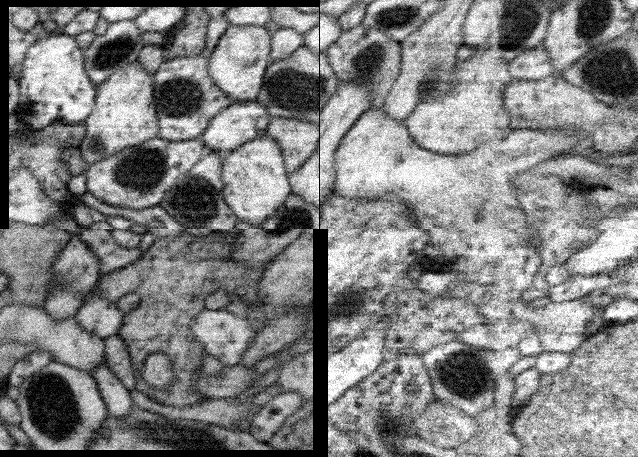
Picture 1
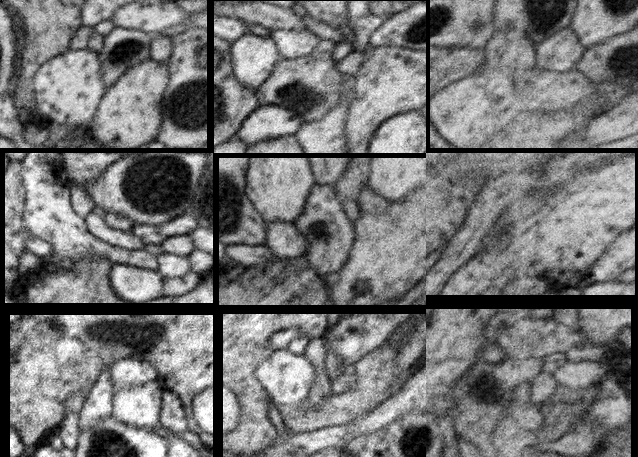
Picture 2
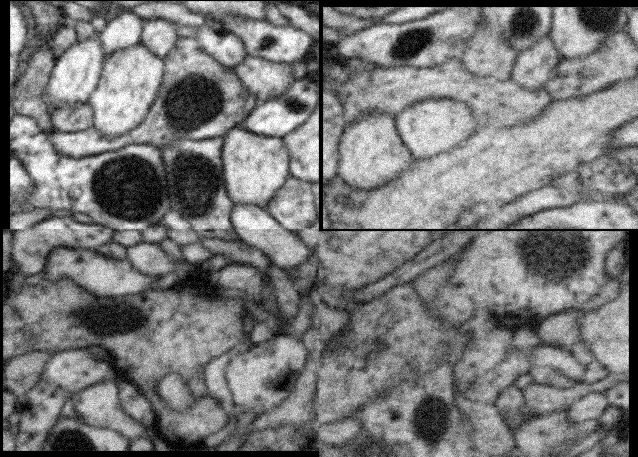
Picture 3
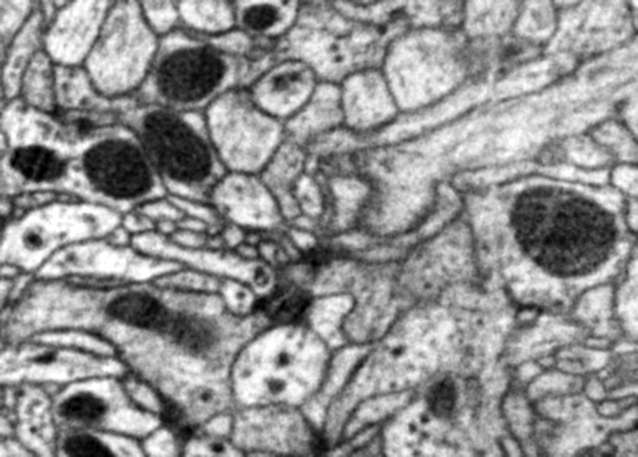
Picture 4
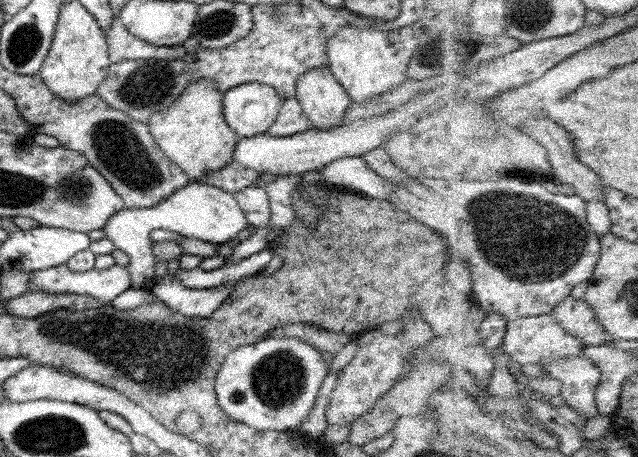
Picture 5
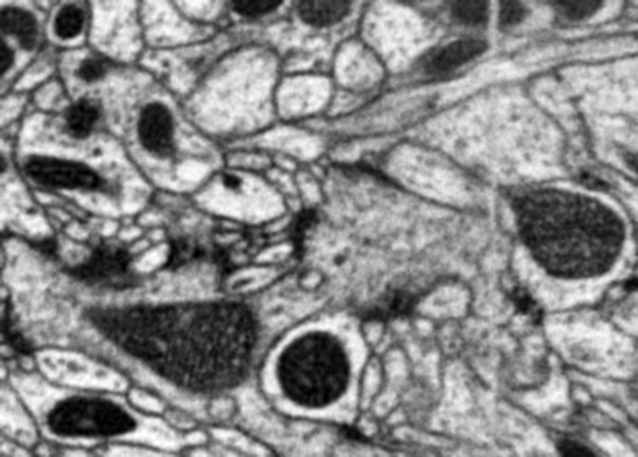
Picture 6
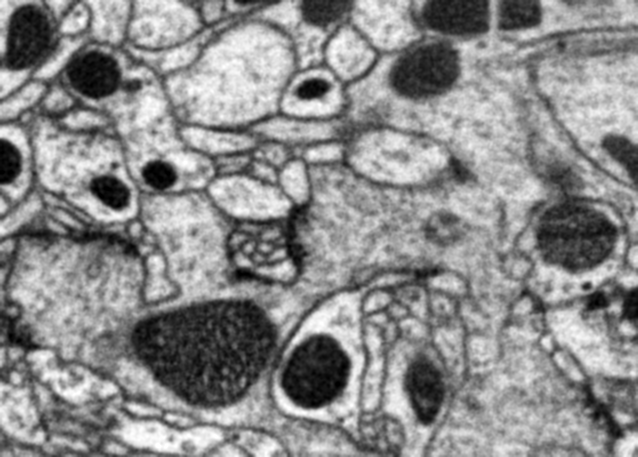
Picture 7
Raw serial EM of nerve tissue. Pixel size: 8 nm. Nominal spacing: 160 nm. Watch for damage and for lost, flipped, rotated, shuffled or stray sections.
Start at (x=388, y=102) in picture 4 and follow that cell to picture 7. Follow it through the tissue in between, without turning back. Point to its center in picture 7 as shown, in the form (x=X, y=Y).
(x=347, y=54)

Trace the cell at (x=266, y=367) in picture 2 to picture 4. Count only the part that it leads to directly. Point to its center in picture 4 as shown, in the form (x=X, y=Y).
(x=287, y=365)

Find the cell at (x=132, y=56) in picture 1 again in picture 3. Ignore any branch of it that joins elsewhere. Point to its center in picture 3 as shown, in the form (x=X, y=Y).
(x=124, y=31)

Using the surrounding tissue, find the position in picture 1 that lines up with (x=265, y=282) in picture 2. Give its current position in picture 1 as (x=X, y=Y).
(x=223, y=252)

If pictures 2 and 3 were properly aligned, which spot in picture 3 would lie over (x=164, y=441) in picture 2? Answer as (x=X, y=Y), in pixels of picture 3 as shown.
(x=118, y=424)

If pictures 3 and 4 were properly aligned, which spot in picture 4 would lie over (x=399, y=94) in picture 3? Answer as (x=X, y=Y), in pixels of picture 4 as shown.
(x=398, y=67)

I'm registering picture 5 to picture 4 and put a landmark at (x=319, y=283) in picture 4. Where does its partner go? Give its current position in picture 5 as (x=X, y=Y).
(x=282, y=296)

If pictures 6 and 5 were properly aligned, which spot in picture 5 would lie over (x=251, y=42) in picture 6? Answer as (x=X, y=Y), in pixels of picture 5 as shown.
(x=207, y=57)

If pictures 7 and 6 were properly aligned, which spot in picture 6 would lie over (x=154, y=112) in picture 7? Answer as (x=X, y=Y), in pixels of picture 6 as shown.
(x=154, y=112)

